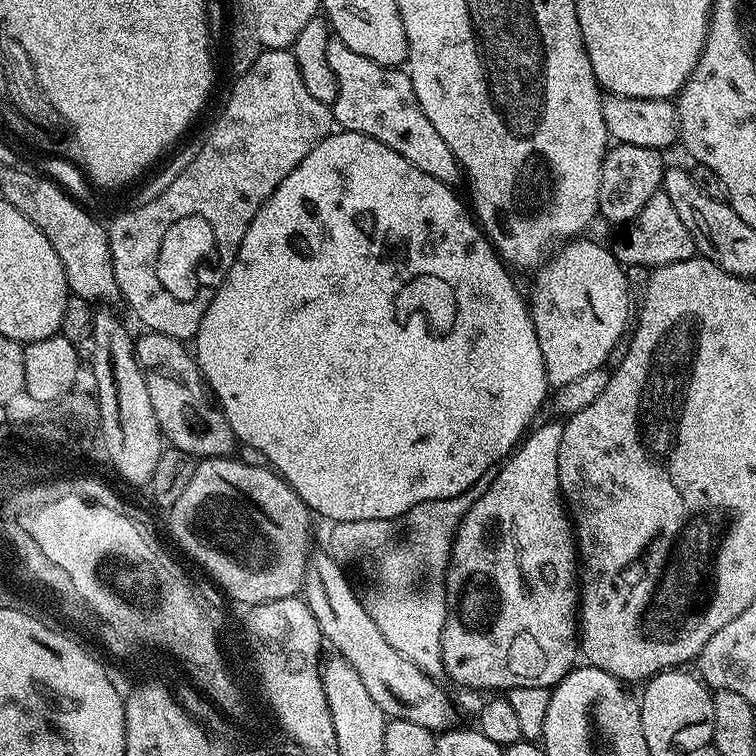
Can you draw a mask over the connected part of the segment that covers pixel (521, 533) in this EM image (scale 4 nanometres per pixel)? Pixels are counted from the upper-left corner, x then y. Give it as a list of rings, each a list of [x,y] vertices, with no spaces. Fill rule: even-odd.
[[[558,422],[535,428],[521,439],[515,451],[499,465],[498,478],[494,478],[494,482],[490,482],[490,490],[486,490],[486,494],[482,494],[482,498],[478,498],[478,502],[470,506],[452,538],[452,554],[448,558],[446,569],[446,599],[450,611],[442,630],[440,653],[444,663],[443,675],[449,676],[454,683],[461,684],[459,687],[464,690],[511,690],[526,686],[551,689],[559,684],[567,672],[572,671],[578,660],[578,545],[574,539],[574,528],[566,511],[564,497],[560,494],[558,478],[558,446],[562,442],[564,424]]]

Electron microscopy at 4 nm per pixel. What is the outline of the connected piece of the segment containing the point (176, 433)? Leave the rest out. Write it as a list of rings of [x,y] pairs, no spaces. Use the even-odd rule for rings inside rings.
[[[141,331],[141,336],[137,335],[134,340],[134,351],[136,360],[144,371],[146,378],[146,390],[150,393],[150,406],[154,406],[154,414],[160,423],[160,431],[167,443],[173,448],[182,450],[186,454],[197,458],[207,458],[210,456],[232,456],[237,451],[238,441],[232,432],[230,422],[224,416],[224,412],[216,403],[215,396],[212,395],[207,384],[204,383],[204,375],[200,373],[200,368],[196,364],[195,355],[188,352],[183,343],[174,338],[170,338],[161,332]]]

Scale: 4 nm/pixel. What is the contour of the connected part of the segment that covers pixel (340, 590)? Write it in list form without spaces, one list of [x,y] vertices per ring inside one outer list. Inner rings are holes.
[[[320,550],[313,551],[306,562],[306,578],[304,579],[304,587],[302,589],[302,599],[308,603],[310,614],[314,614],[314,622],[318,622],[318,630],[320,631],[321,637],[326,641],[327,647],[329,644],[329,646],[332,647],[331,651],[335,653],[335,655],[341,656],[343,660],[350,662],[350,666],[354,666],[354,670],[358,670],[358,678],[362,678],[362,686],[366,686],[366,691],[370,693],[370,698],[374,698],[374,702],[383,710],[385,717],[393,720],[405,720],[406,722],[418,722],[418,726],[428,728],[434,734],[439,734],[445,730],[451,729],[453,725],[457,723],[457,709],[454,707],[454,704],[454,709],[452,709],[452,704],[448,701],[447,694],[436,685],[437,681],[433,679],[433,677],[427,676],[422,669],[418,666],[414,666],[414,662],[410,662],[410,658],[402,658],[402,654],[398,654],[398,650],[394,650],[394,646],[390,646],[390,642],[386,642],[386,638],[382,638],[382,630],[378,630],[378,622],[374,622],[374,618],[369,614],[365,601],[363,599],[359,600],[359,598],[356,597],[356,592],[352,589],[352,584],[348,581],[347,574],[344,573],[345,565],[337,560],[336,557],[332,555],[331,551],[323,551],[324,552],[320,552]]]

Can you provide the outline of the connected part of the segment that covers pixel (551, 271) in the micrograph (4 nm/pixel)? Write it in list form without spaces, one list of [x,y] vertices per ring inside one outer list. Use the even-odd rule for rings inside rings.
[[[588,238],[567,241],[535,273],[532,300],[530,296],[534,330],[538,334],[546,378],[553,389],[578,382],[582,374],[605,367],[608,355],[617,342],[625,339],[630,324],[630,283],[625,265],[616,259],[611,247],[603,248],[592,240],[584,239]]]

